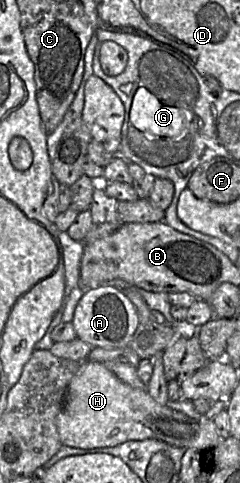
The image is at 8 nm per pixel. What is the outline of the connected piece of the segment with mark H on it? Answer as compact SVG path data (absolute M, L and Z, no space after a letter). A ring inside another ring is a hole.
M90 360L81 362L77 373L70 381L63 407L56 419L56 426L63 445L81 449L116 446L132 440L157 439L184 449L211 448L205 453L206 459L207 453L215 451L213 448L224 440L217 433L213 419L207 418L205 414L199 419L193 419L166 405L161 405L146 390L135 389L122 382L102 362Z

